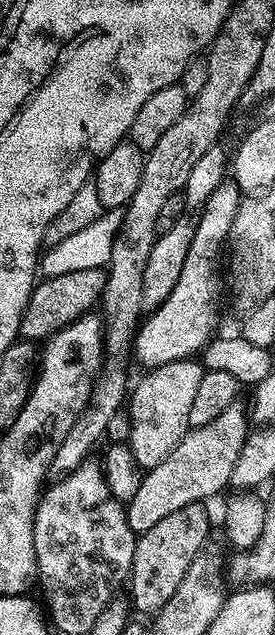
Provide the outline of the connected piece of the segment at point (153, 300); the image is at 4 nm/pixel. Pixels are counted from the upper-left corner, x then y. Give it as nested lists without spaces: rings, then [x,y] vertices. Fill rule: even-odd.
[[[216,146],[201,154],[197,166],[189,173],[189,182],[185,182],[182,190],[183,213],[177,222],[173,222],[168,232],[158,233],[153,242],[153,250],[149,250],[149,258],[145,262],[145,272],[141,282],[141,305],[144,309],[154,310],[162,306],[169,294],[173,294],[173,286],[177,286],[177,278],[181,278],[181,266],[185,266],[185,254],[189,254],[189,246],[193,246],[193,238],[197,234],[199,219],[203,213],[205,202],[213,190],[229,172],[229,160],[223,157],[222,147]]]

